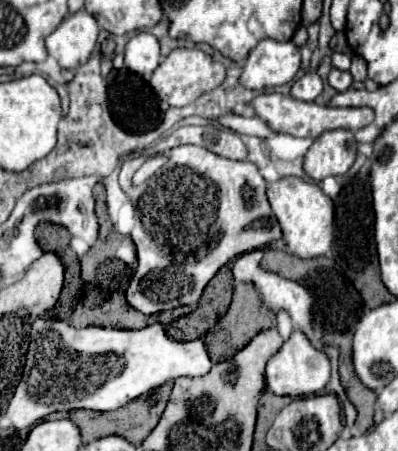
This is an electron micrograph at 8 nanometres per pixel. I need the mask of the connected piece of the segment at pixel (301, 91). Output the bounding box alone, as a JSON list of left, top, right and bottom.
[290,70,324,102]

